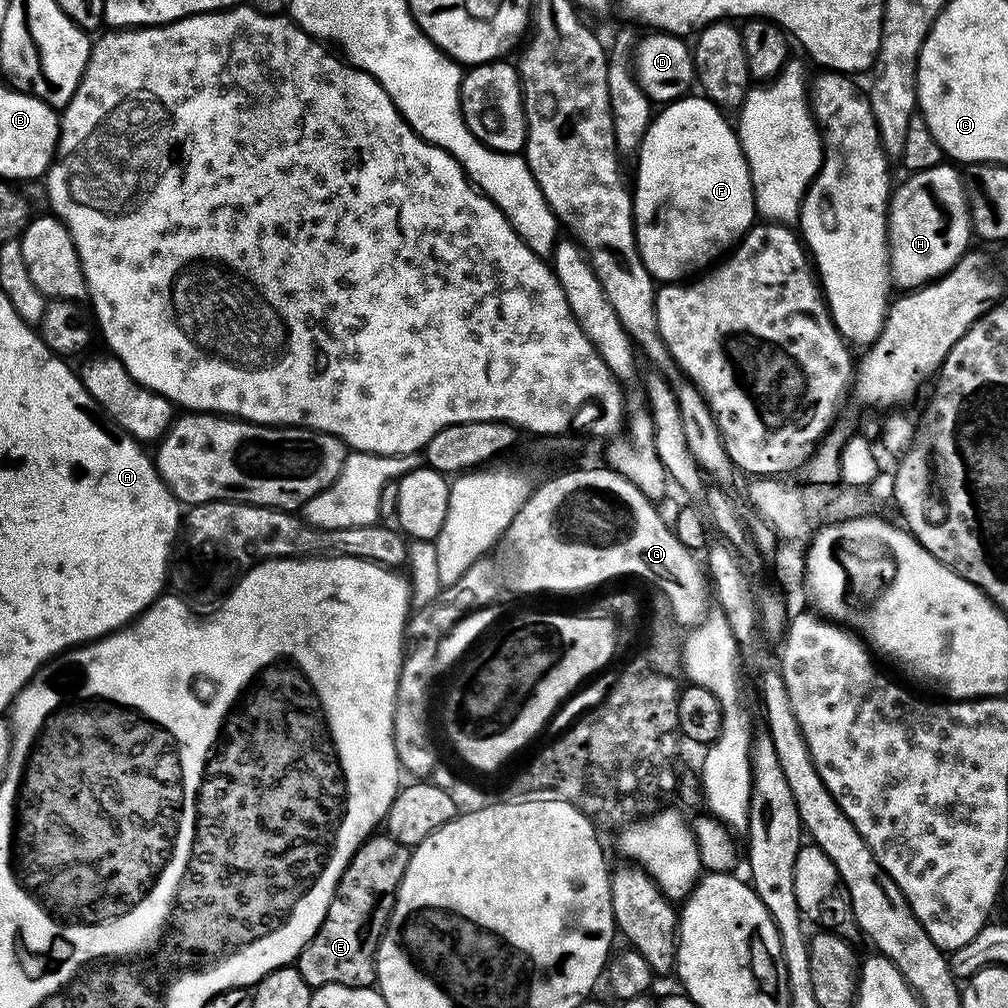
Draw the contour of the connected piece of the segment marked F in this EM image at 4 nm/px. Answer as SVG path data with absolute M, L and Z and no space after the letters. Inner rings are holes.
M689 94L673 100L651 117L651 124L634 160L636 188L634 184L632 217L636 220L636 245L653 281L680 282L707 269L713 262L719 261L733 245L743 240L745 232L757 219L748 160L740 147L739 135L733 125L731 128L724 121L724 117L725 113L720 108L700 94Z

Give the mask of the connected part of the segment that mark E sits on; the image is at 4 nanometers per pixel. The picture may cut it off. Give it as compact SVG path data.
M387 834L369 836L353 854L337 882L319 930L294 961L294 967L302 974L309 988L315 990L327 984L355 988L375 985L376 943L380 941L380 933L386 923L386 902L395 897L409 855L405 845Z

